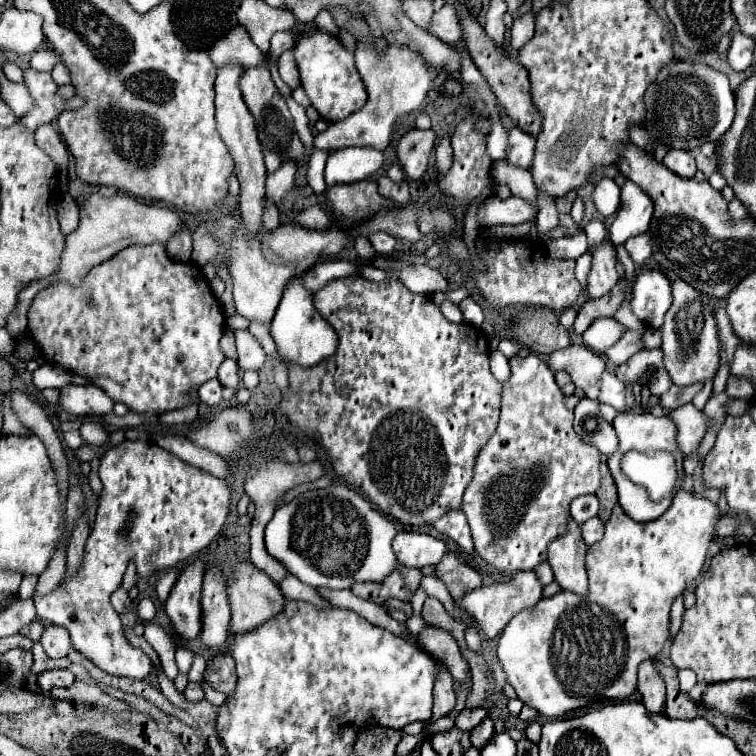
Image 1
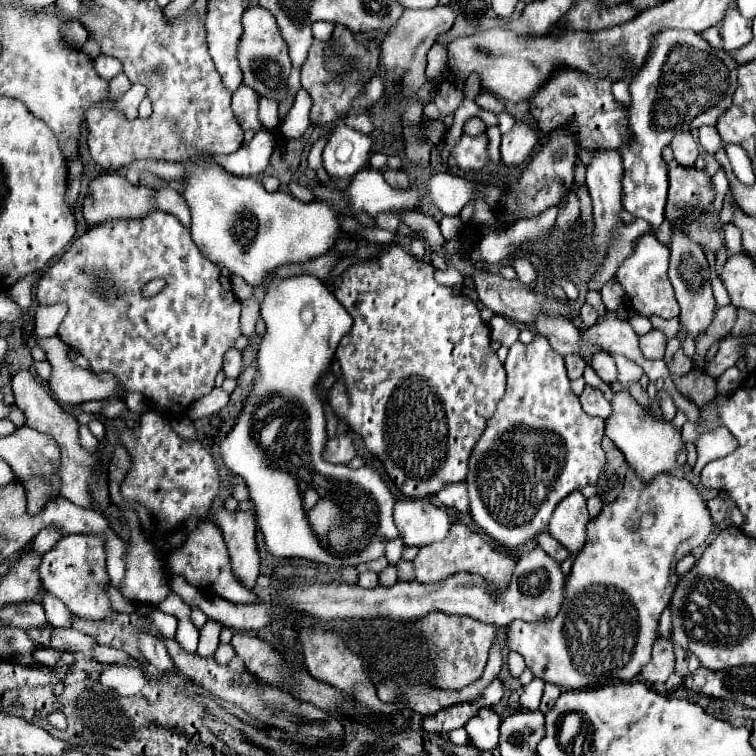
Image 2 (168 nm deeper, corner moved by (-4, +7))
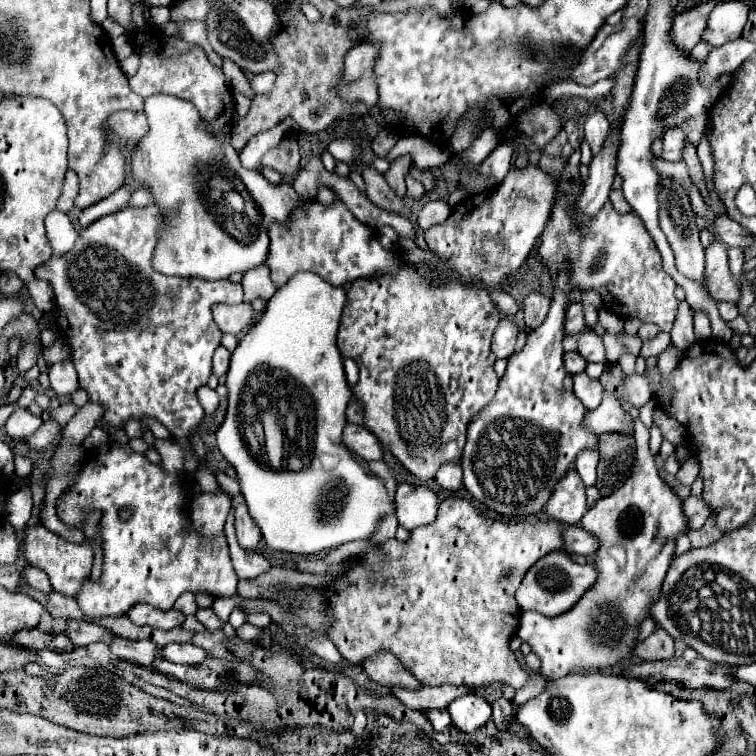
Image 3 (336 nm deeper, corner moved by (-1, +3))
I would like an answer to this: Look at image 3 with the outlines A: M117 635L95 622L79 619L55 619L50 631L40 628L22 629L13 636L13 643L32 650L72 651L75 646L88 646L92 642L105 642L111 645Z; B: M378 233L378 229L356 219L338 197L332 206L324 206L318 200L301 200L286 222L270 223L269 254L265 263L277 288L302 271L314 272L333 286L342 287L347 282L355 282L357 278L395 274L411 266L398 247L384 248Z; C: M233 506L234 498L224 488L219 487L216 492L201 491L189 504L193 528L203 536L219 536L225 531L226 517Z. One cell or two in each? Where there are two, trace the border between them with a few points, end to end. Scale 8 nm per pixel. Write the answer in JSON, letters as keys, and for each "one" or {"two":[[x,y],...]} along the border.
{"A":{"two":[[49,632],[65,633],[75,645]]},"B":"one","C":"one"}

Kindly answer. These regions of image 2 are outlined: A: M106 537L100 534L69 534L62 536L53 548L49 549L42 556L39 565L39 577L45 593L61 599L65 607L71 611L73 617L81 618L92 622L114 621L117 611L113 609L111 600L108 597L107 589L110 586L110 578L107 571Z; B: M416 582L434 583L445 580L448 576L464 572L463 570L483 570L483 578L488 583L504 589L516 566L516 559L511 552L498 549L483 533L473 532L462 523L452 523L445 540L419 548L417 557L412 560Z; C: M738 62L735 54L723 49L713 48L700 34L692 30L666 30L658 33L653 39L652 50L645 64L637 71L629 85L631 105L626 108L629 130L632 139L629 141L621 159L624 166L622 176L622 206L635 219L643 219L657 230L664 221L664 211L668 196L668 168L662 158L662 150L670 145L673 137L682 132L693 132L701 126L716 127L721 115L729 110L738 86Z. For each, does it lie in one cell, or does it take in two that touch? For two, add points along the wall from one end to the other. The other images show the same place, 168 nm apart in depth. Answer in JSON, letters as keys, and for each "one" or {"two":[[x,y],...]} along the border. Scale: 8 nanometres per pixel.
{"A":"one","B":"one","C":"one"}

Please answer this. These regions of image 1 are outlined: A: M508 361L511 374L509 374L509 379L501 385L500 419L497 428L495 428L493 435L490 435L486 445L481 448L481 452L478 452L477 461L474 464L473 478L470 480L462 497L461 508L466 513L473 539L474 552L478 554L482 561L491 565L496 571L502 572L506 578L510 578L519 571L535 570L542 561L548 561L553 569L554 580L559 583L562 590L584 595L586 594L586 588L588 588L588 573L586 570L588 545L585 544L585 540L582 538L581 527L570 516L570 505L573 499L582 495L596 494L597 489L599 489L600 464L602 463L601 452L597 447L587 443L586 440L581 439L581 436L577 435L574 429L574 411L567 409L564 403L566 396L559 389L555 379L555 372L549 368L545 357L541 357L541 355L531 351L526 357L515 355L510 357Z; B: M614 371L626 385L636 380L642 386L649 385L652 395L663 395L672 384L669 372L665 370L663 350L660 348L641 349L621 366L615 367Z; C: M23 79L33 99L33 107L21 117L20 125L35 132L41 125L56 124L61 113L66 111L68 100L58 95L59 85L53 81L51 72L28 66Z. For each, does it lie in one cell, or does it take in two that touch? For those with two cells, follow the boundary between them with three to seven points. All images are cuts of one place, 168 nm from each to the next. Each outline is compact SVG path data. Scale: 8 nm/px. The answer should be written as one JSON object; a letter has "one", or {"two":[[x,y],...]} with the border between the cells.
{"A":{"two":[[569,515],[565,531],[548,545],[546,560]]},"B":"one","C":"one"}

